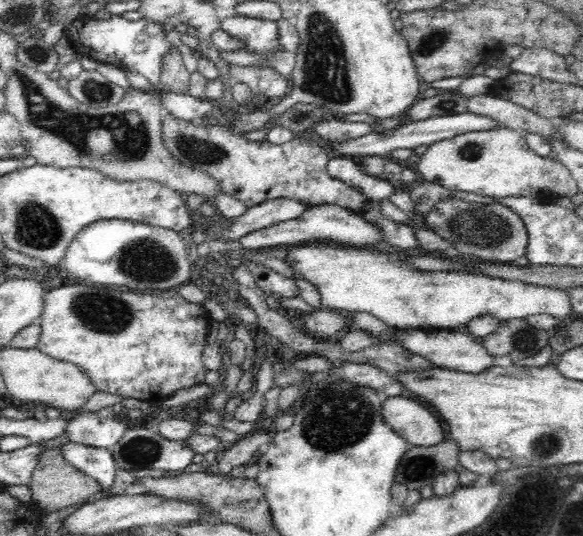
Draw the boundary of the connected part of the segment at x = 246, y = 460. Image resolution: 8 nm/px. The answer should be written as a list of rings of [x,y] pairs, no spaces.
[[[265,429],[255,430],[240,437],[231,447],[223,451],[223,458],[214,467],[217,473],[229,475],[230,471],[241,464],[249,465],[255,459],[255,452],[261,445],[268,444],[272,438],[271,432]]]

